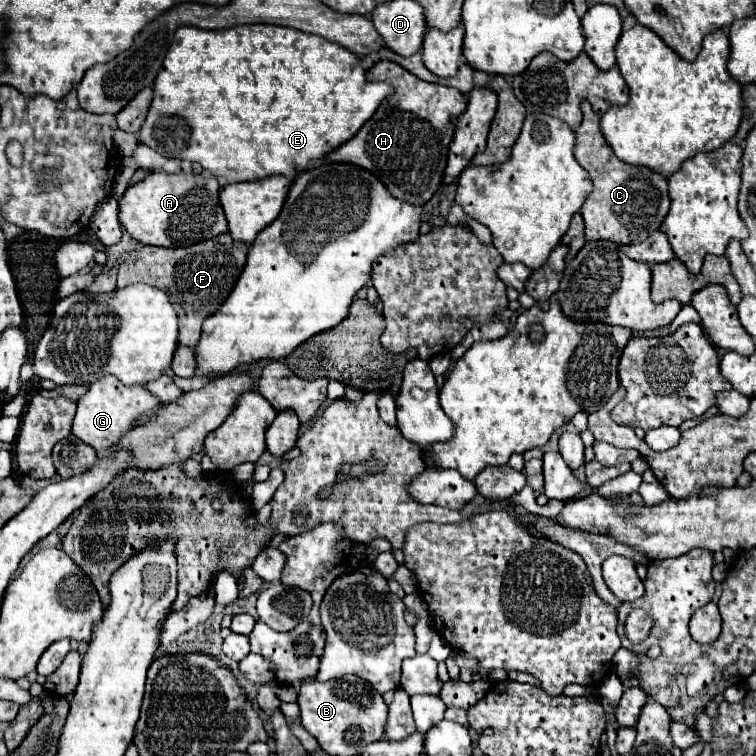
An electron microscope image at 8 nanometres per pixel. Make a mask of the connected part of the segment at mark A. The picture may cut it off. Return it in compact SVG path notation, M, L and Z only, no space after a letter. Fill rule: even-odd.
M148 174L144 180L128 186L118 200L120 224L134 240L148 246L180 248L210 240L222 232L228 232L228 222L218 200L218 188L218 180L210 174Z

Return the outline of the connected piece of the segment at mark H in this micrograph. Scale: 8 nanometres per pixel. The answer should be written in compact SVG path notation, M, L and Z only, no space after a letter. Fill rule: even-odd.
M390 60L376 62L366 72L366 80L388 82L394 88L392 98L386 98L374 116L358 130L358 134L330 152L324 162L354 164L364 168L372 172L394 198L422 206L442 184L448 146L454 134L452 120L466 110L466 98L460 90L424 82Z

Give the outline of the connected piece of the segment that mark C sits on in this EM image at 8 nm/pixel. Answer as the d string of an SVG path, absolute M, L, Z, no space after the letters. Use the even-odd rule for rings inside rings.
M582 100L582 112L584 120L576 130L574 158L590 174L594 184L594 190L580 210L586 224L586 240L610 240L618 246L638 244L646 240L650 232L656 232L666 218L670 208L668 182L662 174L656 174L648 168L620 162L608 148L600 132L600 116L590 108L588 100Z

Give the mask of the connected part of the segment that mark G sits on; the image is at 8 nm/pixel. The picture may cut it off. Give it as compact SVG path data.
M102 376L100 380L96 380L94 384L88 386L88 392L78 400L78 410L76 410L76 416L74 416L74 422L72 422L72 434L76 438L80 438L84 444L92 446L100 456L112 446L118 442L118 438L130 430L134 426L134 422L146 414L146 412L152 412L160 402L144 388L144 386L124 386L116 376Z

